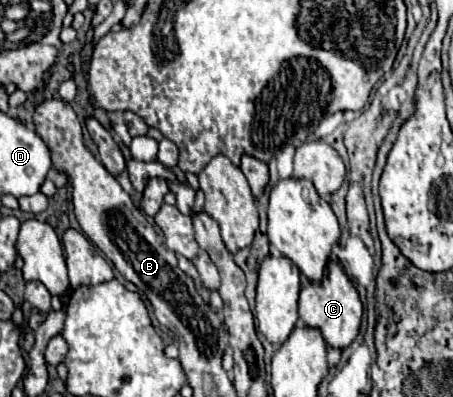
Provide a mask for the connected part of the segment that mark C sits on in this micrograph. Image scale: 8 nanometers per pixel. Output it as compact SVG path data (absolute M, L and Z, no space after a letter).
M334 260L328 262L322 282L318 282L318 284L304 282L298 304L300 304L298 310L300 310L302 322L308 328L318 328L328 346L342 350L342 348L350 346L354 342L354 338L358 336L360 320L362 320L362 302L340 262L334 262Z

